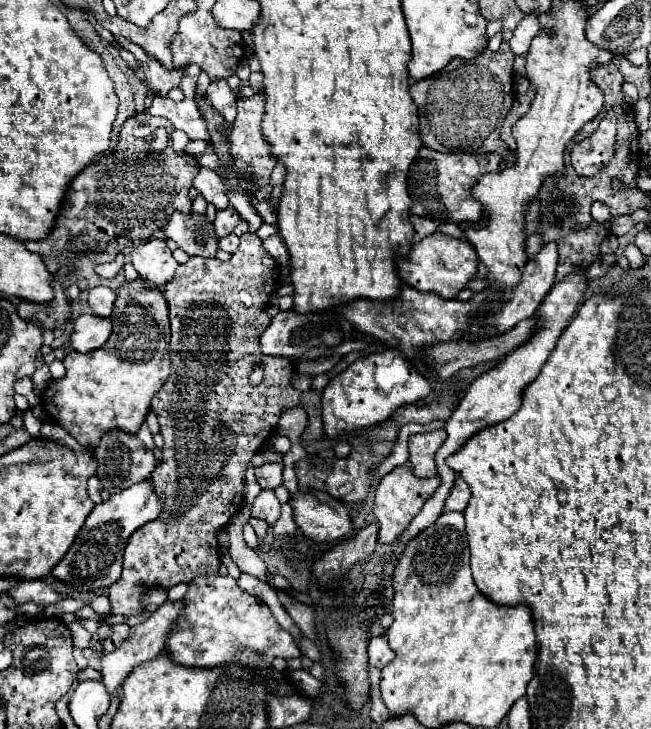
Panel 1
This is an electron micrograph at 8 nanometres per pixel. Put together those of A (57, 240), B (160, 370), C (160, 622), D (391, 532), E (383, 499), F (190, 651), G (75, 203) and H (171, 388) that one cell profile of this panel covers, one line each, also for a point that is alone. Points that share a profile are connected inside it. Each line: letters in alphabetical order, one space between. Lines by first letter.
A G
B
C
D E
F
H

